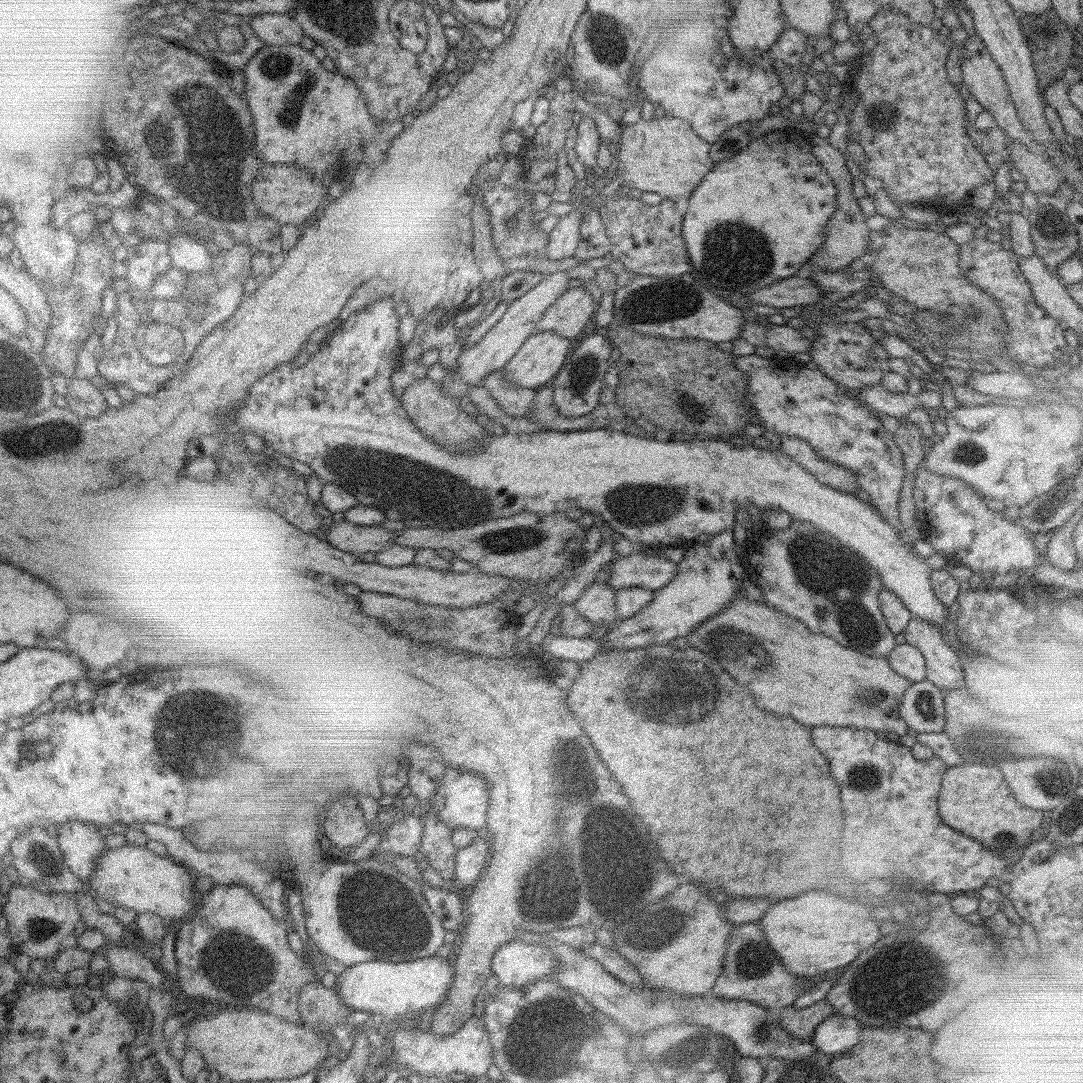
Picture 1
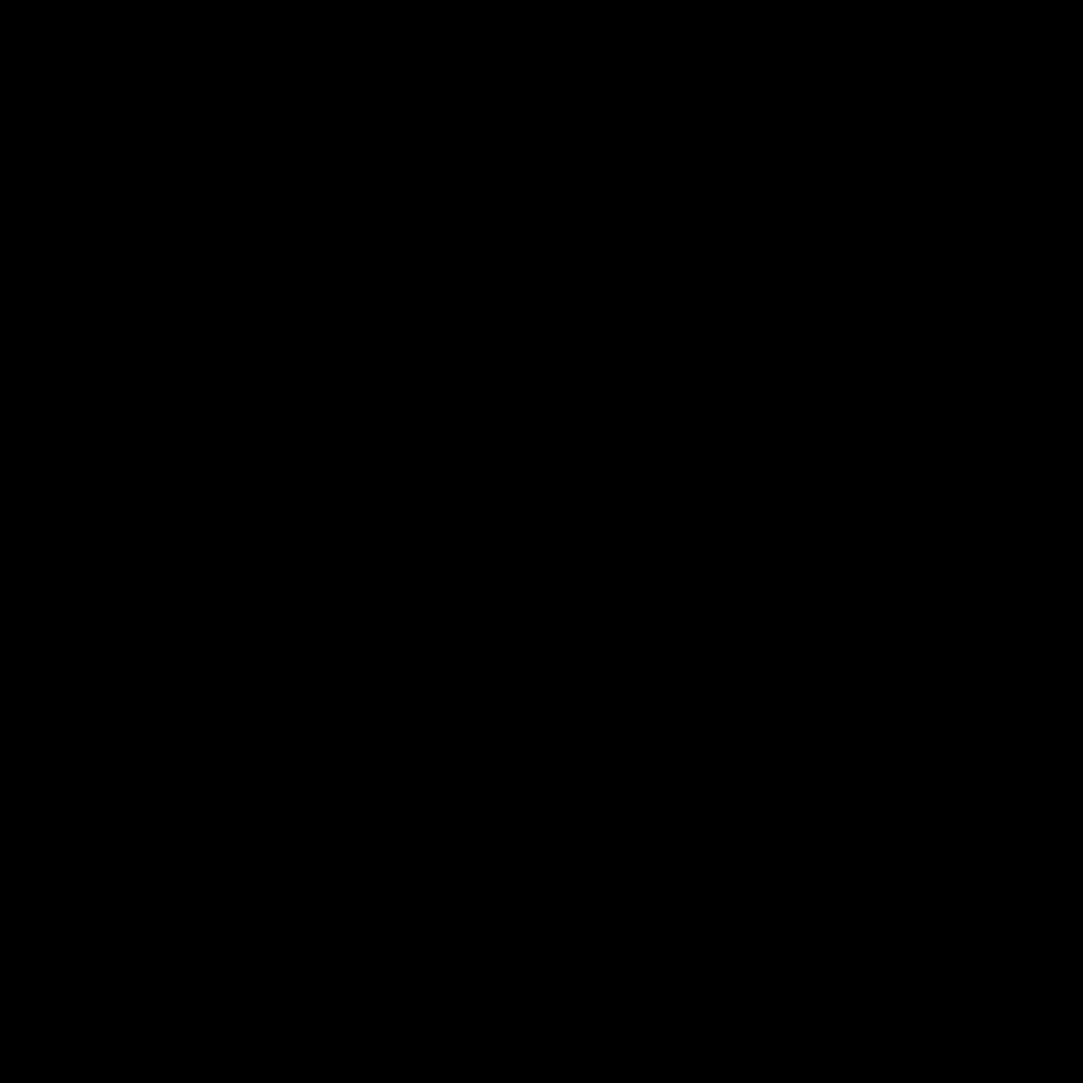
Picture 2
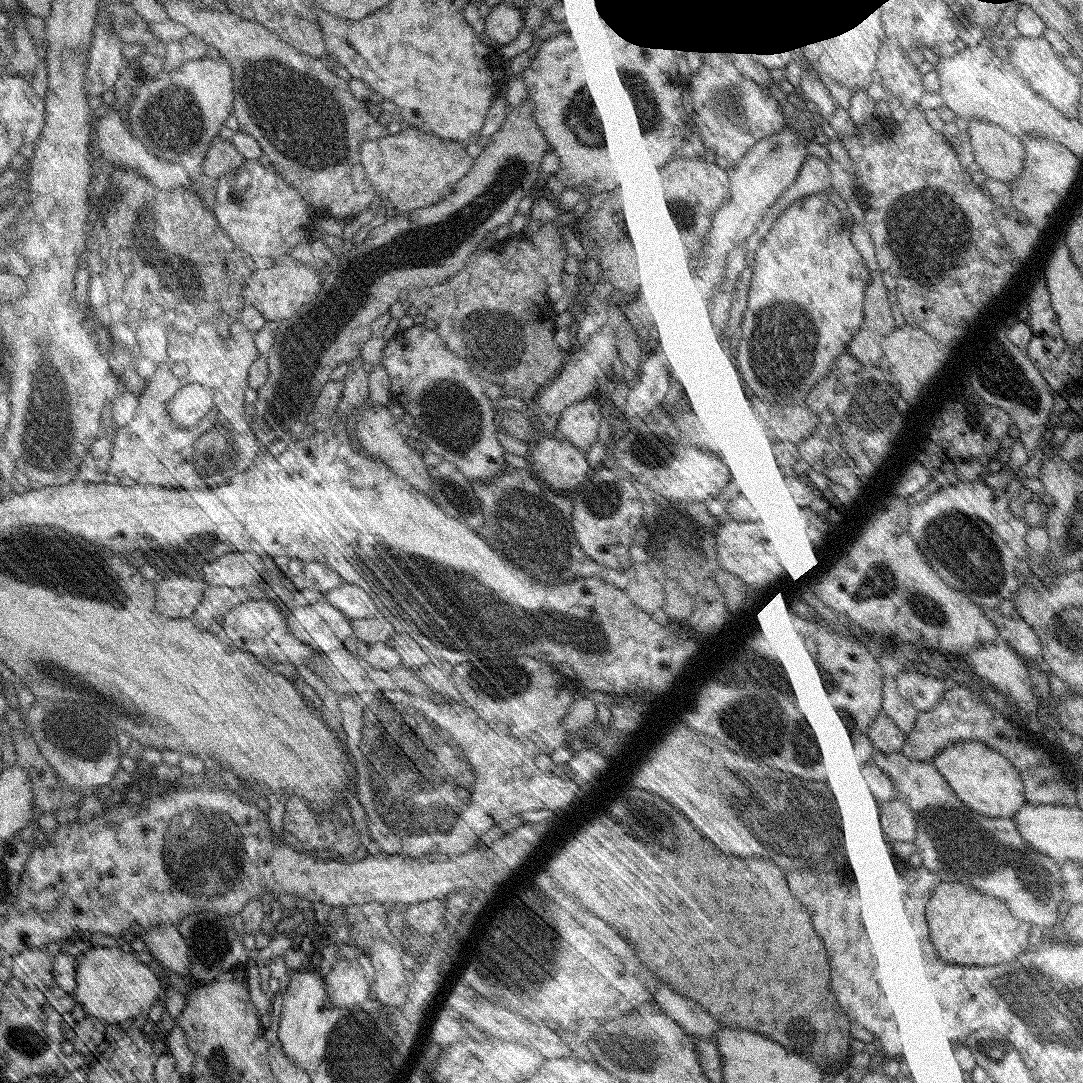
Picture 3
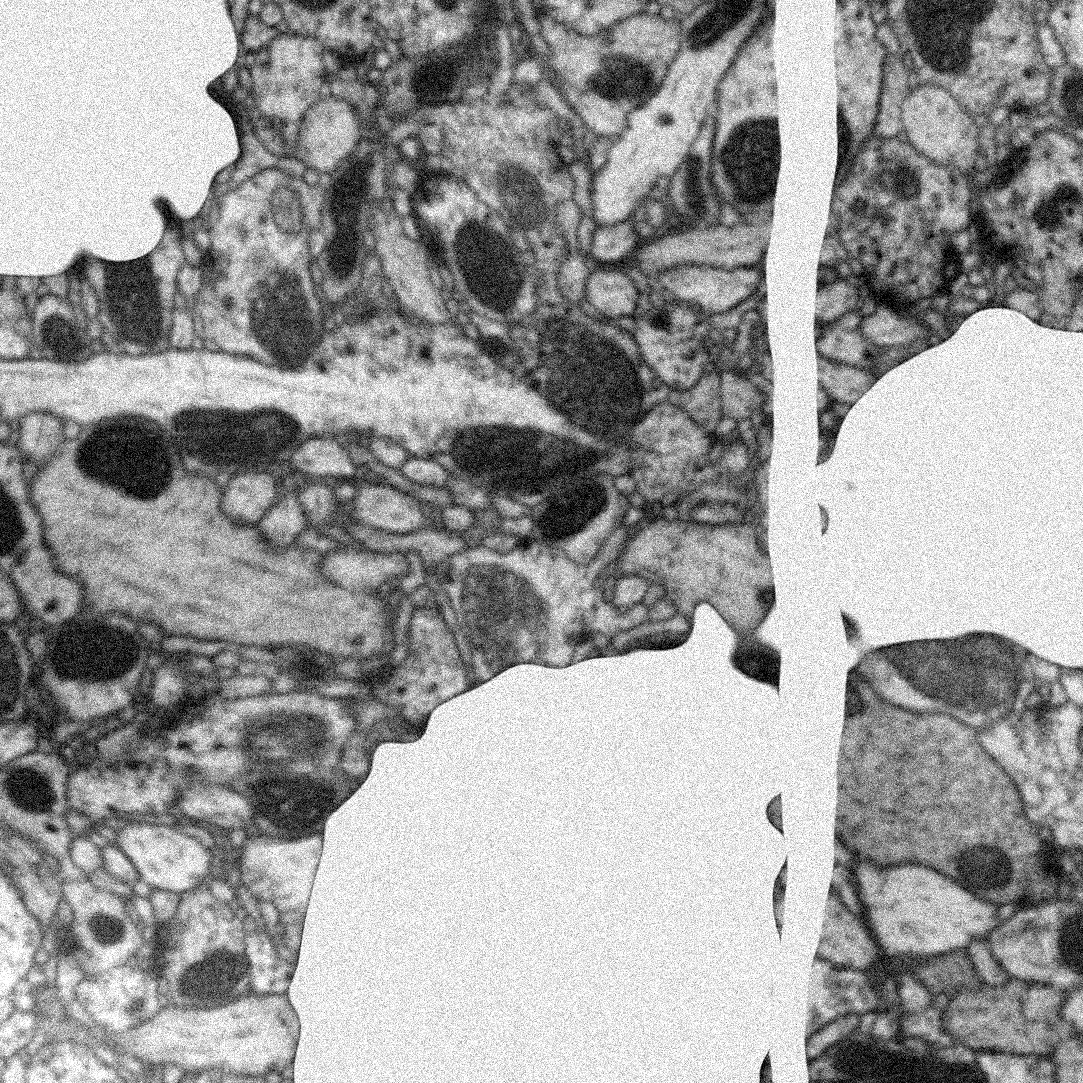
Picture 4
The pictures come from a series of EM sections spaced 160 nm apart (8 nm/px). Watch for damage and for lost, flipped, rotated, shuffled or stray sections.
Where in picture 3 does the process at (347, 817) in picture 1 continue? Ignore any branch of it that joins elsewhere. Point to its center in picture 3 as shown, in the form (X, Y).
(347, 984)

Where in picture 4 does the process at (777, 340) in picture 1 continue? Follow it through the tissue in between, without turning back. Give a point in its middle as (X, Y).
(829, 303)

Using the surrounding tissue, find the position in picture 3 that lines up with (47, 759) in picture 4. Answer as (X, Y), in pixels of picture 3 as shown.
(19, 844)

